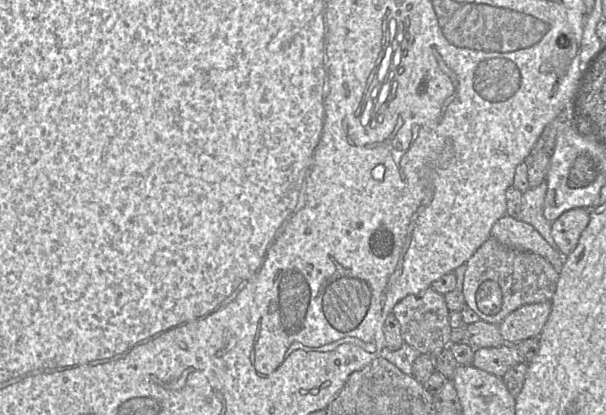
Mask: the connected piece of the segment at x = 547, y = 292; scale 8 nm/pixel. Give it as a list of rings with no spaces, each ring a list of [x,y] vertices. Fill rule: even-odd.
[[[487,239],[466,262],[463,294],[479,318],[499,325],[511,312],[527,304],[551,301],[559,274],[544,257]]]

